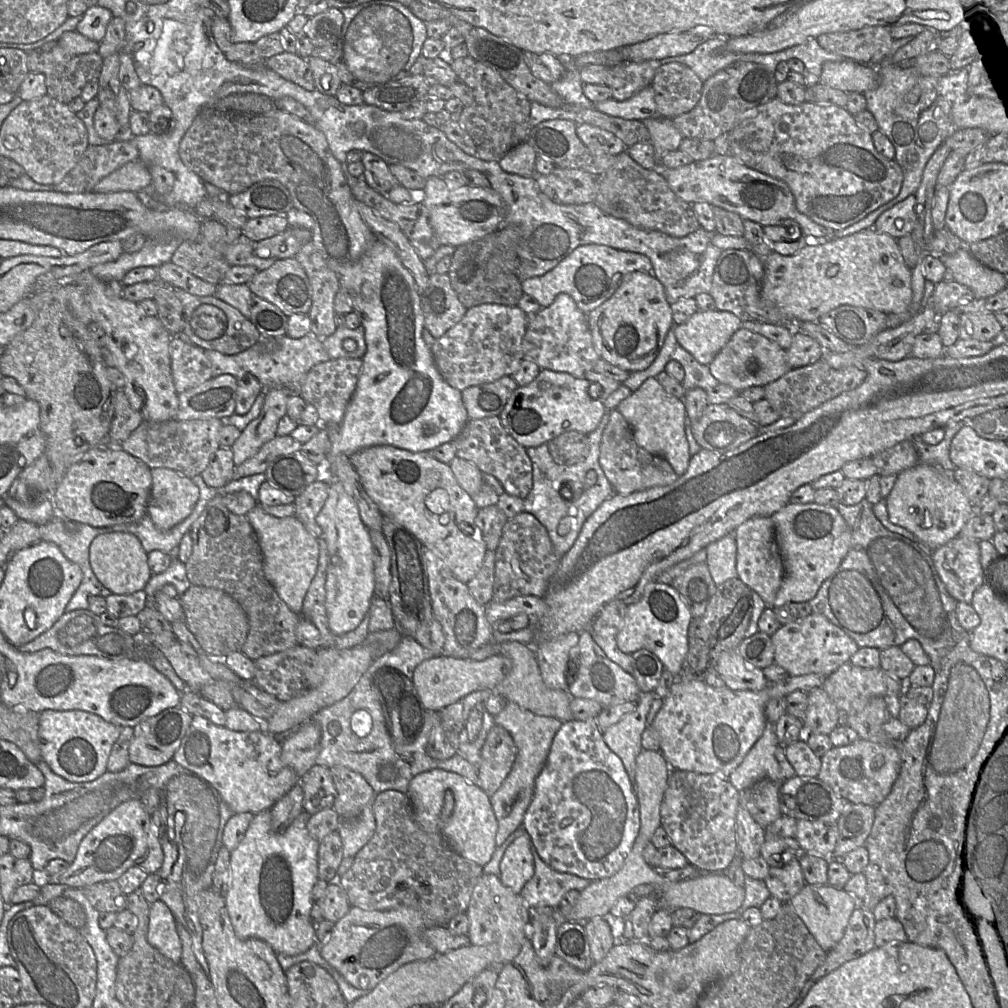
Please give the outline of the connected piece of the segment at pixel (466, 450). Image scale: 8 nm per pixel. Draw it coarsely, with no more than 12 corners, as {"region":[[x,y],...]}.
{"region":[[499,417],[469,419],[456,457],[493,475],[508,495],[533,487],[526,448]]}

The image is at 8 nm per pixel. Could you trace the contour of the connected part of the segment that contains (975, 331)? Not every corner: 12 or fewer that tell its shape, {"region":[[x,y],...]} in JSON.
{"region":[[961,313],[960,339],[993,341],[994,313]]}

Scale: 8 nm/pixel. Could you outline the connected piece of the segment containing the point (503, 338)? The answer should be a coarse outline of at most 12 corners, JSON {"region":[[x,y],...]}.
{"region":[[471,307],[430,347],[460,391],[512,376],[528,315]]}

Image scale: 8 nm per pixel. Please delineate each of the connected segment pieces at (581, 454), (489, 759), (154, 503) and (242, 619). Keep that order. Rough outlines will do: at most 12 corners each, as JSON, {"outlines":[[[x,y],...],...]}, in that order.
{"outlines":[[[564,432],[546,444],[553,461],[565,466],[583,461],[587,435]],[[495,724],[477,768],[478,786],[488,796],[513,767],[517,747]],[[151,469],[146,515],[169,530],[199,499],[192,480],[172,469]],[[192,585],[178,599],[207,654],[240,651],[249,623],[220,589]]]}

